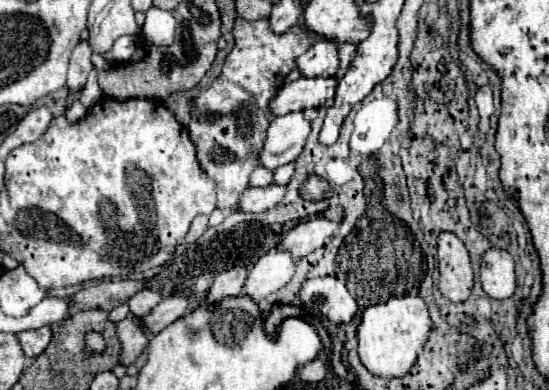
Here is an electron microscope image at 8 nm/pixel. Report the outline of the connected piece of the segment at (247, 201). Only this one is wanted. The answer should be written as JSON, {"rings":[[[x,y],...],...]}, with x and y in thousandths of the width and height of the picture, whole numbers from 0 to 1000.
{"rings":[[[483,477],[483,482],[446,482],[432,533],[439,544],[483,544],[512,518],[519,503],[519,477]]]}

